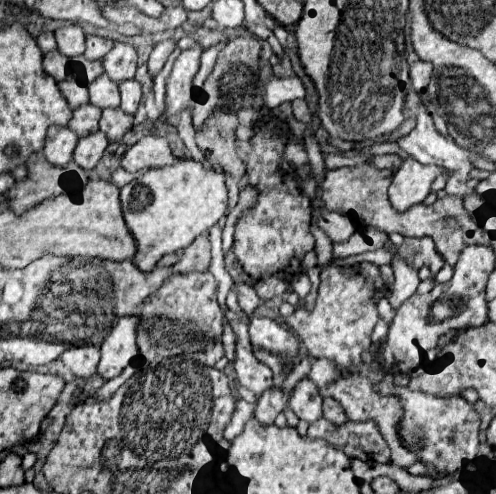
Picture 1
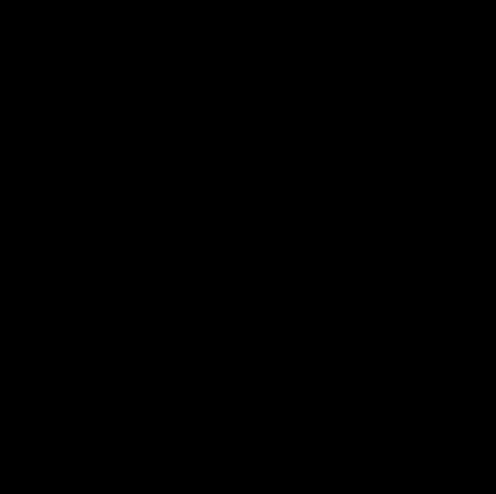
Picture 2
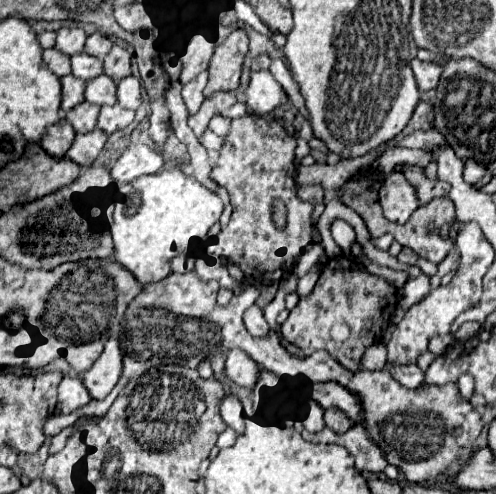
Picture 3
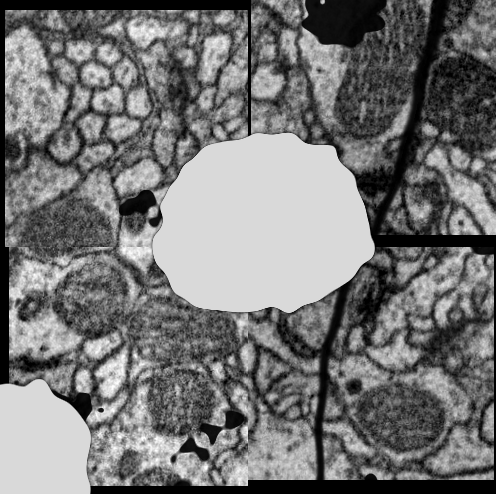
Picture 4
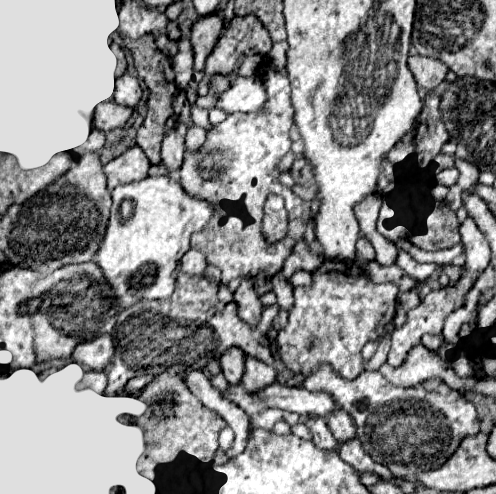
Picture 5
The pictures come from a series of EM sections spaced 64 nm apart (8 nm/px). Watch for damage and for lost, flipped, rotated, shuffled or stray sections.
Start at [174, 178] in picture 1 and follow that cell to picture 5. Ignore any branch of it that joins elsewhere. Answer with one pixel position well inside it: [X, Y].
[151, 222]

